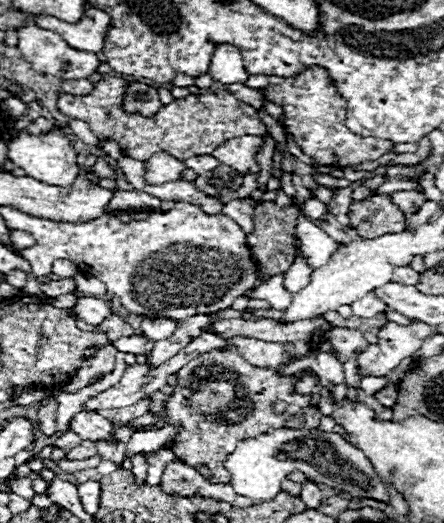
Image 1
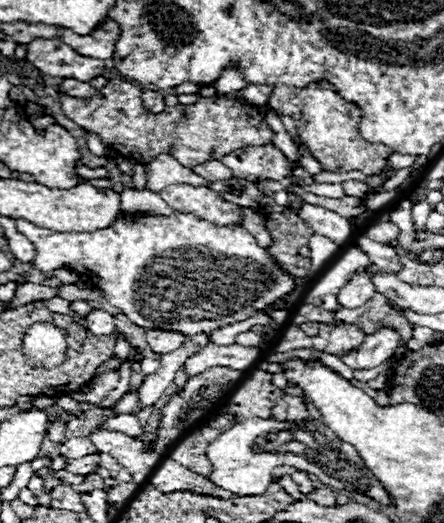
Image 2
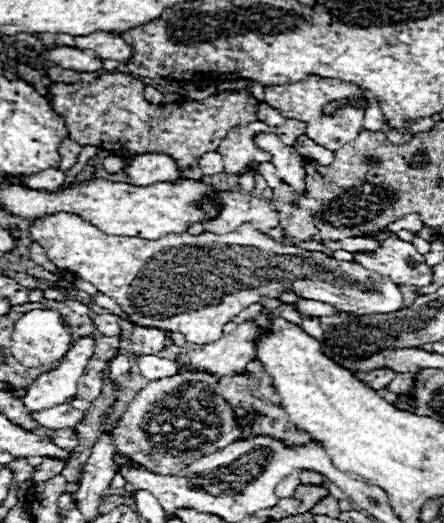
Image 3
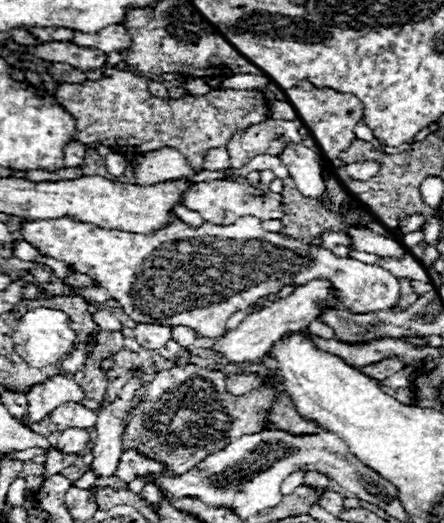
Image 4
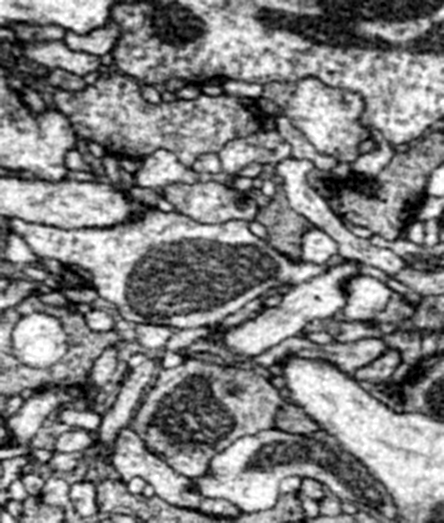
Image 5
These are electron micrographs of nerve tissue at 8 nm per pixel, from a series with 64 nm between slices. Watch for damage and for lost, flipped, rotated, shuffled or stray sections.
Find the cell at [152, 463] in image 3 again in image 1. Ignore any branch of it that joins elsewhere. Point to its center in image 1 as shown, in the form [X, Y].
[220, 400]

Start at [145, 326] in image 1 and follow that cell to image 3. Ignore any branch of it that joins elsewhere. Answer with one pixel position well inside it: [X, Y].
[144, 341]

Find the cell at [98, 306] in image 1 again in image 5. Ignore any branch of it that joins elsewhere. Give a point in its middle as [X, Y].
[97, 321]

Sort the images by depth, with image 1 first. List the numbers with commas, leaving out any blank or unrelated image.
1, 2, 5, 4, 3

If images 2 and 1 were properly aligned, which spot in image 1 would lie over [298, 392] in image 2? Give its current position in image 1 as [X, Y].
[309, 403]

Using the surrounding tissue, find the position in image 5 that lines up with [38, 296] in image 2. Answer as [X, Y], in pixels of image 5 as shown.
[33, 291]

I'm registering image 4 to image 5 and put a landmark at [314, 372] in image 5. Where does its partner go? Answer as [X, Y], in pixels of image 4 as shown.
[320, 367]

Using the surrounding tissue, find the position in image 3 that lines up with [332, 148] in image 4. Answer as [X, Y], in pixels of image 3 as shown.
[341, 140]

